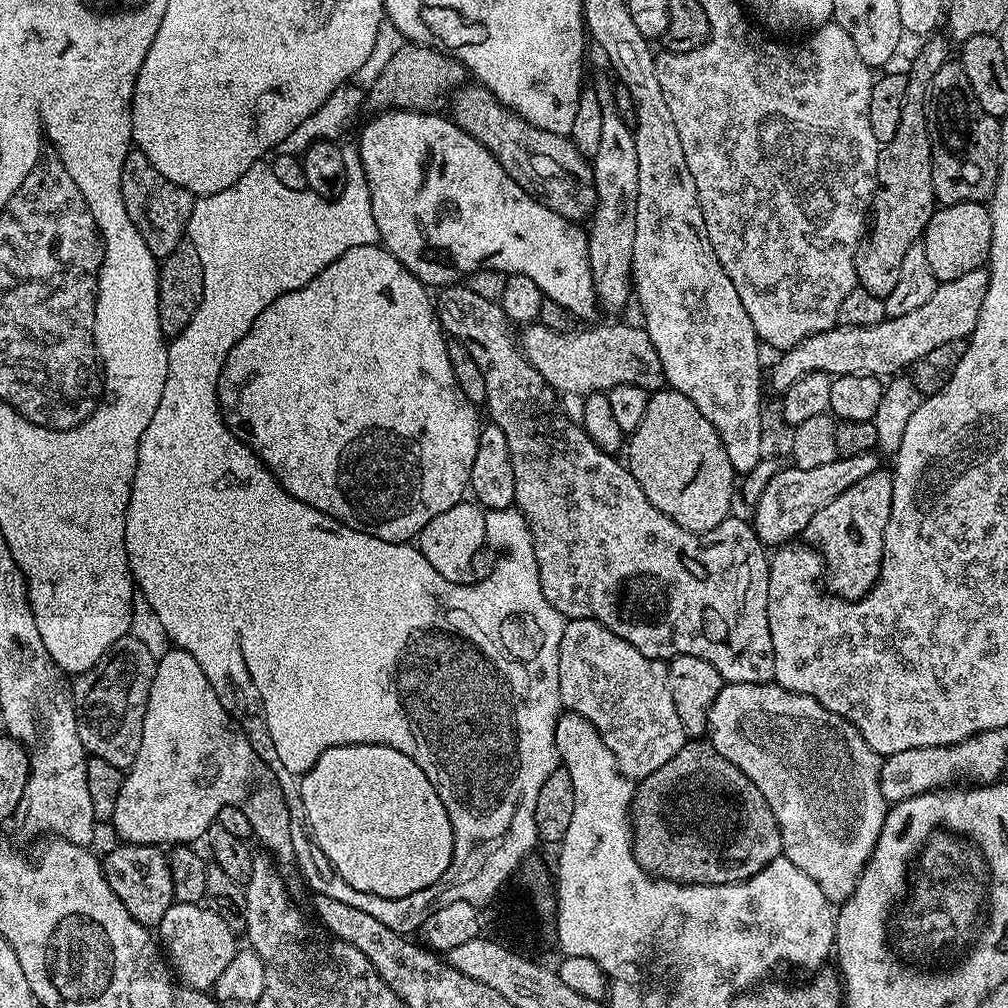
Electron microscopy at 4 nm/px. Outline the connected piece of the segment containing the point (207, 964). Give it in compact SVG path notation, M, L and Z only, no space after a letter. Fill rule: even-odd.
M172 903L162 916L158 938L177 979L185 987L207 991L215 987L219 975L234 958L238 943L235 929L222 919L219 911L204 907L202 904Z

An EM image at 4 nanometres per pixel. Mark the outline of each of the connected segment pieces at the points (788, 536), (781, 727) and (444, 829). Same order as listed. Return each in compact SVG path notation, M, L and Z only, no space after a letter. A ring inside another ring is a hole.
M875 451L853 456L841 456L834 462L826 462L826 466L814 466L814 470L802 470L795 466L781 467L766 482L765 488L754 501L756 513L750 516L750 523L756 529L756 536L765 546L779 546L793 541L803 533L804 528L842 490L854 486L866 474L874 474L881 467L881 457Z
M775 682L767 684L725 683L724 687L720 689L718 698L714 698L712 703L712 709L708 715L706 736L711 743L712 749L718 754L722 754L722 758L734 762L734 766L738 766L738 770L742 770L742 774L746 774L746 778L750 778L750 782L754 782L754 786L758 786L758 790L762 790L762 794L766 798L766 802L780 827L780 833L782 834L780 847L783 859L794 862L794 866L798 866L798 870L810 874L810 878L814 878L814 882L818 882L818 890L822 890L822 894L826 894L826 898L832 901L833 905L839 906L843 904L854 890L856 880L864 868L864 863L871 856L876 840L880 836L884 819L888 817L890 804L889 801L885 800L880 789L882 757L864 741L862 734L849 720L844 720L838 714L826 710L812 696L788 692L782 685Z
M347 744L346 746L338 746L323 752L318 758L318 762L314 762L312 769L302 777L299 783L313 841L327 853L329 861L333 864L336 872L354 890L366 894L378 894L382 898L390 898L391 900L406 898L418 890L426 890L426 886L438 882L438 878L442 878L442 874L446 874L454 854L454 830L450 826L450 814L446 814L446 806L442 806L442 798L438 798L438 790L434 790L430 778L426 778L426 774L422 770L422 766L418 766L418 762L406 758L406 754L402 754L385 744Z

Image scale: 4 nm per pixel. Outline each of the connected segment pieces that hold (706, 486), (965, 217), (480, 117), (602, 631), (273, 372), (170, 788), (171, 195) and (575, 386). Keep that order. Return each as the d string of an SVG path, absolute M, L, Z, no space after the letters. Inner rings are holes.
M664 386L653 391L648 397L646 414L642 414L642 422L632 431L626 440L626 467L634 474L638 486L642 486L642 494L650 498L650 502L666 518L670 518L678 526L691 532L709 532L722 521L729 519L732 508L732 491L737 491L738 474L730 466L730 458L726 458L726 450L710 422L686 398L686 394L678 394L673 388Z
M962 202L937 207L922 237L926 262L930 262L936 281L962 278L962 274L970 274L970 270L984 268L990 250L991 229L992 214L983 203Z
M472 82L452 93L450 119L470 138L482 142L490 154L506 170L522 190L536 197L541 204L573 222L584 222L593 215L596 206L595 182L589 157L576 146L576 141L562 134L550 134L516 112L512 112L490 89Z
M568 620L565 623L558 654L558 690L561 705L590 722L616 759L618 770L628 780L645 780L658 770L658 766L666 766L686 742L678 710L674 710L674 698L670 698L667 663L646 658L646 654L634 650L630 642L618 638L618 634L597 620Z
M380 244L354 246L354 250L346 250L346 254L342 254L342 258L334 258L334 262L330 262L330 266L326 266L326 270L322 270L322 274L310 278L310 282L306 282L306 286L290 290L286 294L282 294L282 298L274 298L274 302L270 302L270 306L266 306L266 310L262 310L262 314L258 314L258 318L250 326L250 330L230 350L230 354L222 366L222 374L216 383L218 398L220 399L220 411L224 413L226 426L242 443L247 444L255 452L257 458L266 465L269 472L276 477L277 482L290 495L298 498L298 502L306 502L306 506L314 506L314 510L322 510L322 514L342 522L354 530L382 538L382 542L403 544L415 541L419 537L420 531L431 520L438 518L438 514L443 514L444 511L450 510L450 506L461 503L470 488L470 470L474 466L474 454L478 454L478 438L480 437L482 420L476 417L477 405L470 403L466 398L466 394L462 394L462 390L458 390L458 378L454 378L454 370L450 366L446 333L440 326L440 319L436 317L436 306L433 297L431 295L428 297L428 292L429 289L425 284L417 276L410 274L410 270L406 266L402 266L402 262L398 262L398 258L390 255L387 248Z
M175 646L169 647L169 652L162 655L156 661L156 673L154 674L154 682L150 686L150 698L146 702L146 714L142 722L142 746L138 746L138 758L132 763L132 767L127 769L124 777L124 785L118 794L118 806L114 806L114 814L110 821L111 827L116 827L116 832L121 837L121 841L130 844L154 844L157 846L188 846L205 835L208 827L214 823L218 810L222 810L222 806L229 804L230 806L238 806L250 818L250 826L252 827L252 835L258 841L261 840L263 847L281 865L293 863L295 854L291 845L290 836L290 812L287 809L286 798L282 796L282 788L279 785L278 778L275 777L272 768L264 761L260 755L254 750L254 746L248 741L246 735L240 725L233 720L232 715L222 706L222 702L218 702L218 694L214 694L214 686L210 686L210 682L206 678L206 674L202 674L202 666L198 666L198 662L186 650Z
M139 150L128 153L122 166L120 189L126 214L130 214L130 222L134 222L146 246L150 246L150 254L158 258L169 256L186 238L190 214L194 210L197 197L190 190L170 182L170 178L162 178L162 174L158 174L158 170L150 166L150 158L146 158L146 154Z
M532 322L525 328L528 329L518 336L520 352L557 394L569 391L585 397L594 392L607 393L608 389L623 384L656 390L665 383L662 358L658 358L658 350L654 350L654 342L650 342L643 327L600 324L585 332L555 332Z

